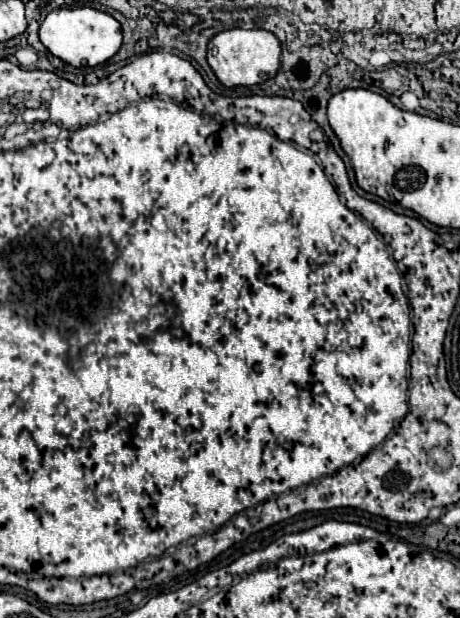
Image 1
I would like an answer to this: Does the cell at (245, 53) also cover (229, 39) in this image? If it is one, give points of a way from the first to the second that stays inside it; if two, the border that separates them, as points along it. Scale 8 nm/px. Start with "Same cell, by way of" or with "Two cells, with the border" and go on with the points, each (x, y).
Same cell, by way of (236, 49)

